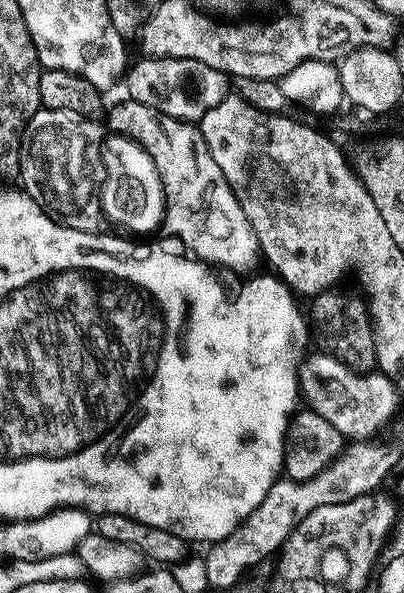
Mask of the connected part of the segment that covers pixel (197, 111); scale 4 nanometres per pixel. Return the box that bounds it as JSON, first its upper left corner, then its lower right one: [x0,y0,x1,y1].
[128,57,231,122]

